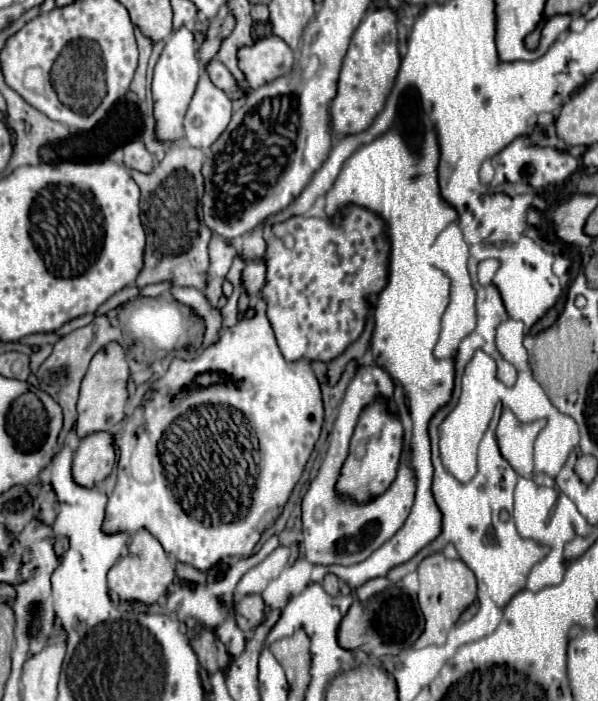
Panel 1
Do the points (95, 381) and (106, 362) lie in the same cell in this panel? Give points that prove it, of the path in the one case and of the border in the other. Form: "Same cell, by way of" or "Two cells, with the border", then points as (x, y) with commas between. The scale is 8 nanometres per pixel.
Same cell, by way of (95, 370)

